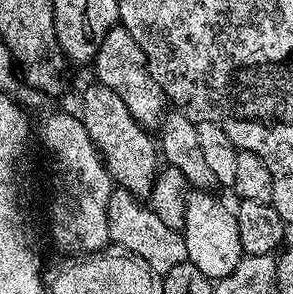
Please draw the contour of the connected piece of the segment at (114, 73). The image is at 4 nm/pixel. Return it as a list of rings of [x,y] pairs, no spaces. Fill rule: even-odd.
[[[120,27],[113,29],[99,47],[95,58],[96,65],[96,80],[100,84],[111,87],[111,91],[115,91],[115,95],[119,95],[119,99],[123,99],[123,103],[127,103],[127,111],[131,111],[133,118],[143,128],[150,131],[156,130],[165,119],[167,98],[163,87],[159,87],[159,83],[155,83],[151,71],[146,67],[143,51],[139,47],[139,43],[135,43],[131,31]]]

